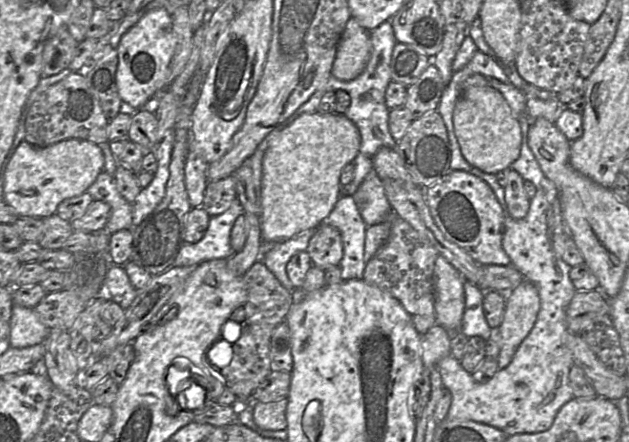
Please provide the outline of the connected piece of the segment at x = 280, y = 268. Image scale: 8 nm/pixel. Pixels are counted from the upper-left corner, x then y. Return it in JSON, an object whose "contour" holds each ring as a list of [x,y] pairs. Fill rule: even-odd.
{"contour":[[[316,228],[307,229],[286,241],[276,243],[259,258],[289,292],[295,288],[287,275],[286,265],[294,254],[307,249],[315,230]]]}

